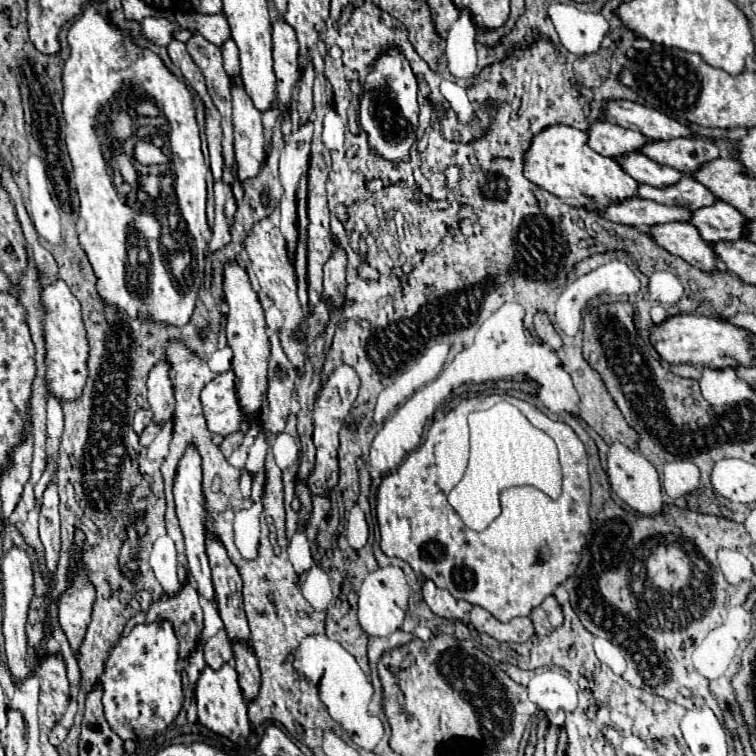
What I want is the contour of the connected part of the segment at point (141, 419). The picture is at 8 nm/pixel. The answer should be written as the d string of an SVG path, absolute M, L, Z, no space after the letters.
M138 409L134 415L134 431L140 435L142 429L146 425L150 425L150 421L152 421L152 411L150 409Z

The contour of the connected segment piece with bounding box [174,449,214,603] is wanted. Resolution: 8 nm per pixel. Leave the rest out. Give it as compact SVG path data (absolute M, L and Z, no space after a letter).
M188 449L188 453L184 453L184 457L178 465L176 481L174 481L176 515L180 519L180 529L182 529L184 539L186 539L186 557L188 557L188 567L190 567L190 575L194 579L196 591L212 603L214 601L214 585L212 585L212 573L210 573L208 555L206 555L206 529L204 529L204 507L202 507L204 497L200 497L200 489L202 489L200 481L202 481L200 455L196 453L196 449Z

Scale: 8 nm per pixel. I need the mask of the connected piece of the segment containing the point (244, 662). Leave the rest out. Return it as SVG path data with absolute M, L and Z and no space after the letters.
M232 643L232 649L234 649L234 665L238 671L240 689L244 693L244 699L250 703L256 699L256 695L260 691L258 661L256 661L256 655L250 653L246 649L246 645L242 645L242 643Z

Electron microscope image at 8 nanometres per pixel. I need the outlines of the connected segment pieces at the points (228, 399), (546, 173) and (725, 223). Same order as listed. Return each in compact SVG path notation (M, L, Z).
M226 371L216 375L200 395L204 419L210 433L228 435L240 429L242 413L236 401L234 389L234 371Z
M562 123L542 129L538 135L532 137L530 147L522 155L526 179L578 207L588 207L592 203L606 205L612 199L622 201L624 197L634 197L638 183L628 177L614 159L590 149L586 145L586 139L588 135L584 131Z
M716 201L714 205L692 211L688 223L692 223L706 241L736 241L742 239L744 221L746 219L734 207Z

